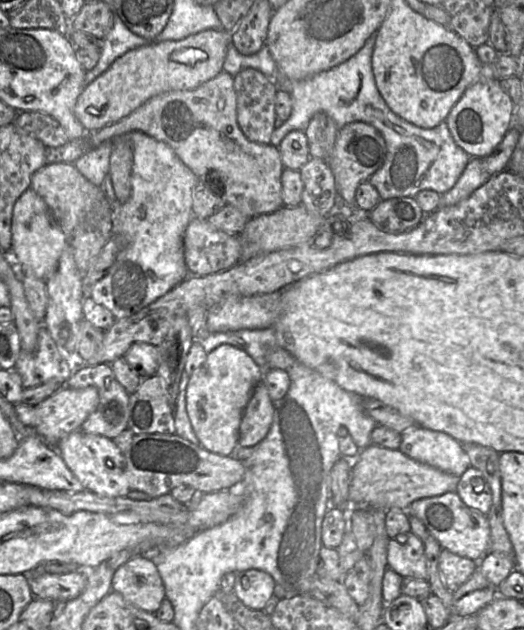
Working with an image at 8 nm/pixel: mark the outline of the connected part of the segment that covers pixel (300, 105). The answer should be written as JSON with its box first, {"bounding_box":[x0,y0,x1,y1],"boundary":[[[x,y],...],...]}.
{"bounding_box":[223,33,471,200],"boundary":[[[376,33],[367,39],[358,53],[342,64],[303,80],[290,81],[279,75],[266,44],[253,55],[242,55],[233,45],[230,34],[223,71],[234,77],[246,68],[256,69],[273,80],[279,89],[290,94],[291,114],[280,127],[274,129],[271,145],[278,147],[291,131],[305,131],[311,118],[318,112],[329,115],[338,129],[352,122],[365,122],[375,127],[386,143],[384,163],[368,180],[377,189],[381,200],[415,197],[418,192],[427,189],[443,194],[454,186],[471,157],[456,144],[446,121],[433,128],[422,128],[401,118],[388,107],[376,86],[372,71],[375,41]]]}

